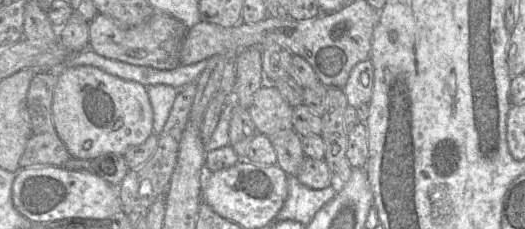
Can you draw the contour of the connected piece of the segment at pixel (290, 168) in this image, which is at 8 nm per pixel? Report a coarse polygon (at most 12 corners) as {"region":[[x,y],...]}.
{"region":[[294,129],[269,139],[277,165],[296,176],[305,159],[301,137]]}

